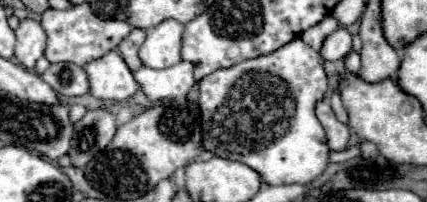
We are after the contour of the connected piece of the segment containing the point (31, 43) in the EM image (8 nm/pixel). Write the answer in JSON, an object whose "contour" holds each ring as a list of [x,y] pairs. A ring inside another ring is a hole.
{"contour":[[[32,18],[20,20],[20,26],[16,28],[16,58],[22,66],[34,68],[36,60],[44,54],[46,48],[46,32],[42,30],[42,24]]]}

